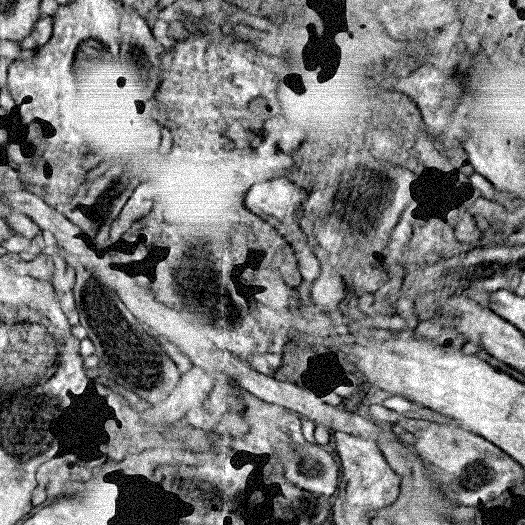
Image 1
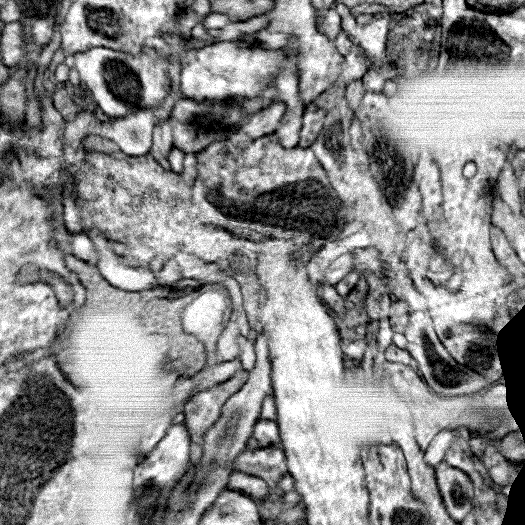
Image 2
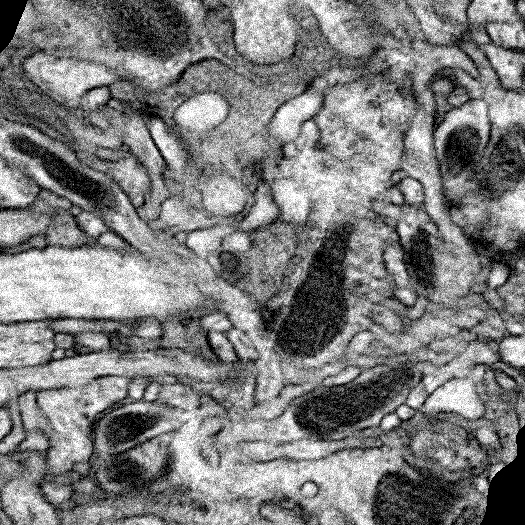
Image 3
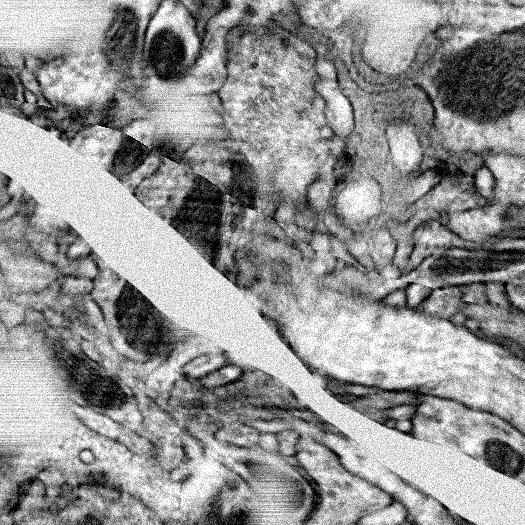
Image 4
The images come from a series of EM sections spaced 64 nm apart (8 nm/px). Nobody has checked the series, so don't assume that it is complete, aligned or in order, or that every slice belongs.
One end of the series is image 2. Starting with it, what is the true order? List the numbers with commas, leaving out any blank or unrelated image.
2, 4, 3, 1

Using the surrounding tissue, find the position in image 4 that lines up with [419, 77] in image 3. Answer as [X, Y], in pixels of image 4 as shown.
[239, 5]

